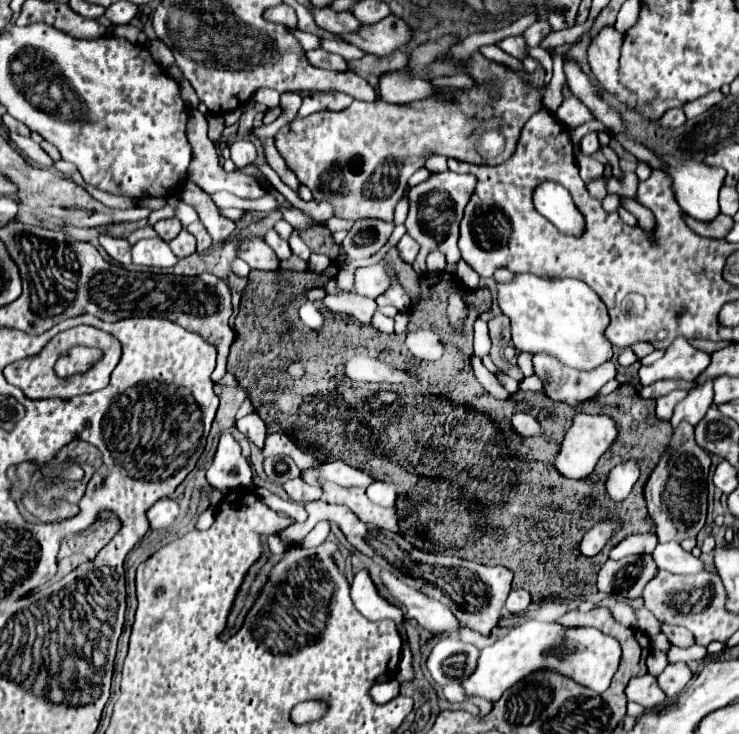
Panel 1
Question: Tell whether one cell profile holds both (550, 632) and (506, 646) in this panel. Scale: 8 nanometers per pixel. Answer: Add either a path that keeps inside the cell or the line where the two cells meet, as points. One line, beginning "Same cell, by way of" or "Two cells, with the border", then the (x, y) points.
Same cell, by way of (527, 633)

